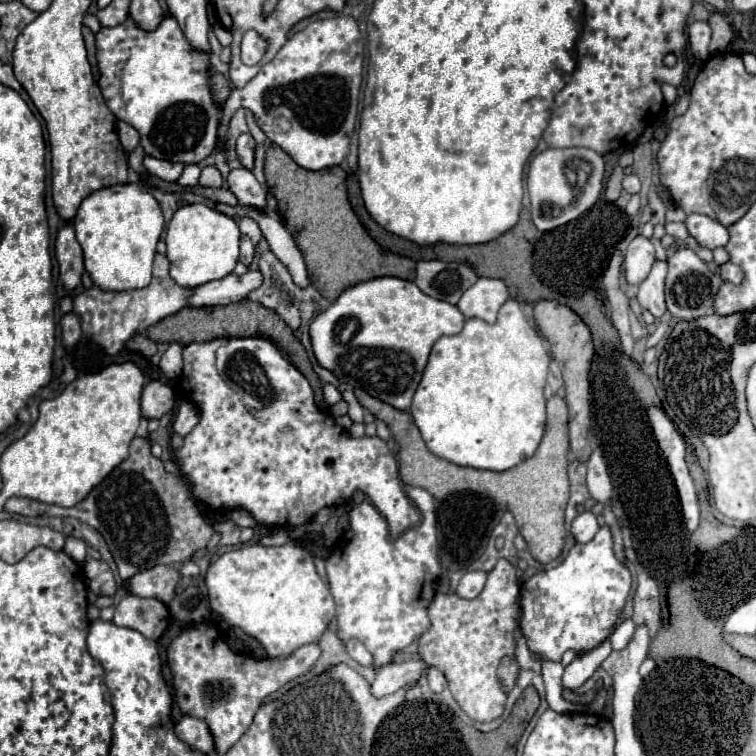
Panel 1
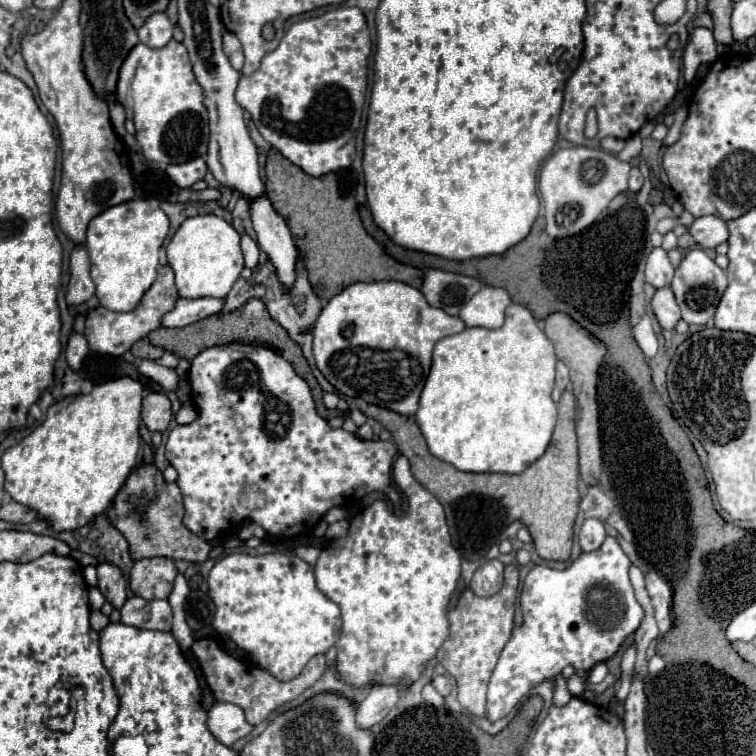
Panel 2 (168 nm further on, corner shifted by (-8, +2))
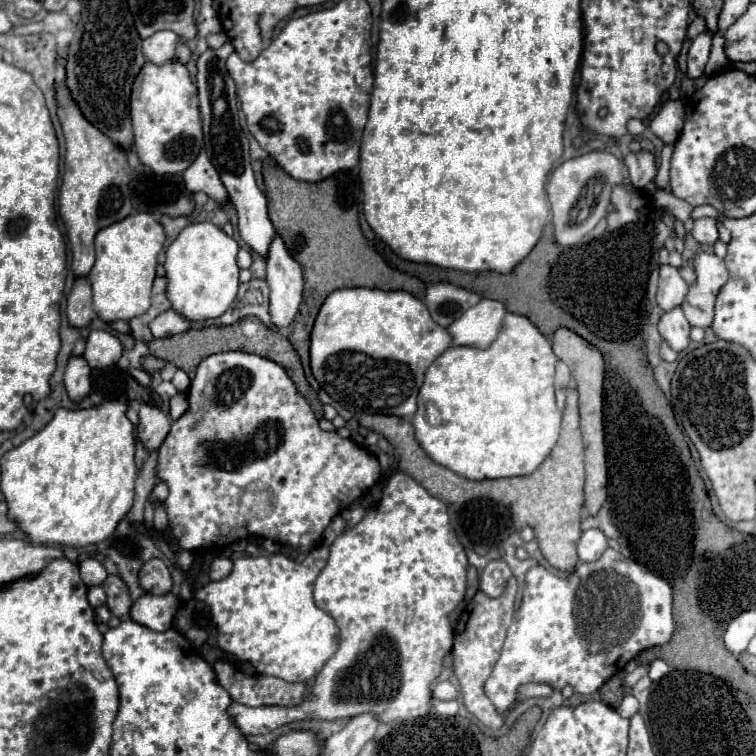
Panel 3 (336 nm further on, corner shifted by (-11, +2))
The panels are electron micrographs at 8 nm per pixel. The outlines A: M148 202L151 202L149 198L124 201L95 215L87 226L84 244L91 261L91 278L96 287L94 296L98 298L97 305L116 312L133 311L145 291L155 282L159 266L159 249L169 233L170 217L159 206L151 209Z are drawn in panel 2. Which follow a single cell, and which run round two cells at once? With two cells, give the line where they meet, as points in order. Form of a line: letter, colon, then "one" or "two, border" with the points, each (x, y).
A: one

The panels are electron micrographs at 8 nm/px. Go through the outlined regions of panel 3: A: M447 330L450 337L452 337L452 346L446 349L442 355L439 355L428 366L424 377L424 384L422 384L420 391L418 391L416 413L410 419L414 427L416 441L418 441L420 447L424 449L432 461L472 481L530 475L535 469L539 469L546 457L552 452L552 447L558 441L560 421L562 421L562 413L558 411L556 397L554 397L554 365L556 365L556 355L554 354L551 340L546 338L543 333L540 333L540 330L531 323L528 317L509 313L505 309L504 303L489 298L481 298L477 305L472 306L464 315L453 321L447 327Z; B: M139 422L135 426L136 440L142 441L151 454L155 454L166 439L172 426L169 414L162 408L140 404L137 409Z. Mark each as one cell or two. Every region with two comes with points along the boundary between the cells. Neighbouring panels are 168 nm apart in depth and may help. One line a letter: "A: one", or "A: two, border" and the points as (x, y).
A: two, border (506, 311), (495, 339), (485, 348), (466, 345), (452, 346)
B: one

